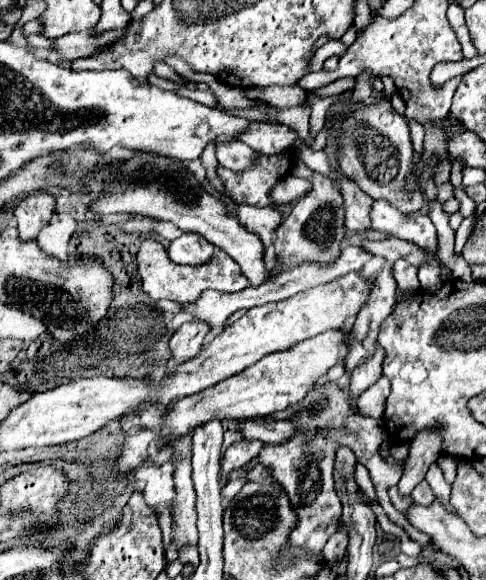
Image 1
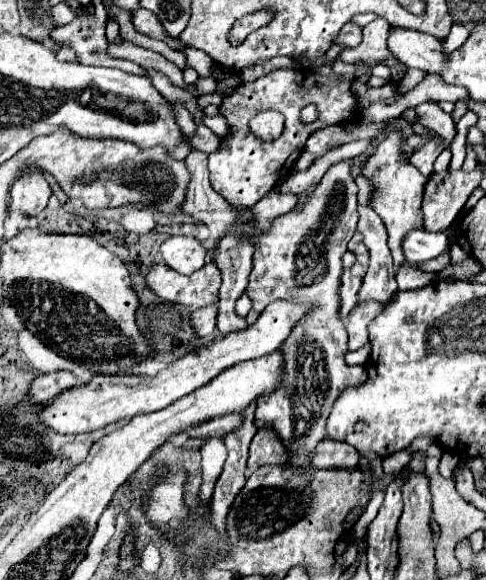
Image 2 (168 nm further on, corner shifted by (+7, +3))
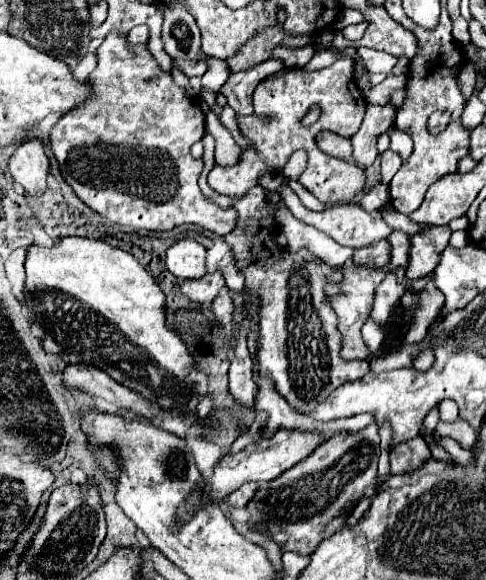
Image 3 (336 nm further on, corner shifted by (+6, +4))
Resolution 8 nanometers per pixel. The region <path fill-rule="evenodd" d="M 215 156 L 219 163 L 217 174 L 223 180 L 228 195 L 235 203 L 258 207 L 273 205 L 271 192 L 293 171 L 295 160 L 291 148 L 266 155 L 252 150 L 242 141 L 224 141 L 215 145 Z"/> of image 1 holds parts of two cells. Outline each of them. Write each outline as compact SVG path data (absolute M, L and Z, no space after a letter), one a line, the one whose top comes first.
M224 141L215 145L215 156L219 167L233 172L242 172L255 163L255 151L242 141Z
M291 148L272 155L255 151L254 165L249 165L242 172L218 167L217 174L235 203L265 207L273 205L271 192L293 171L294 160Z

